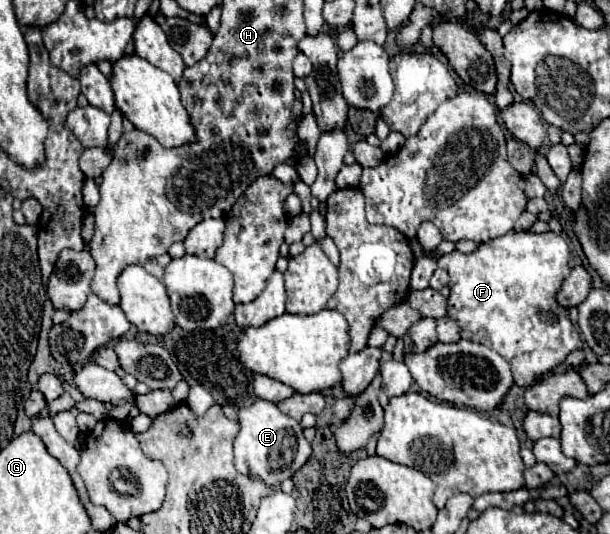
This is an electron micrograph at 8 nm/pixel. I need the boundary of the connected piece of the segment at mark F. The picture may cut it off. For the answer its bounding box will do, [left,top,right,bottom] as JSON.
[438,232,582,386]

